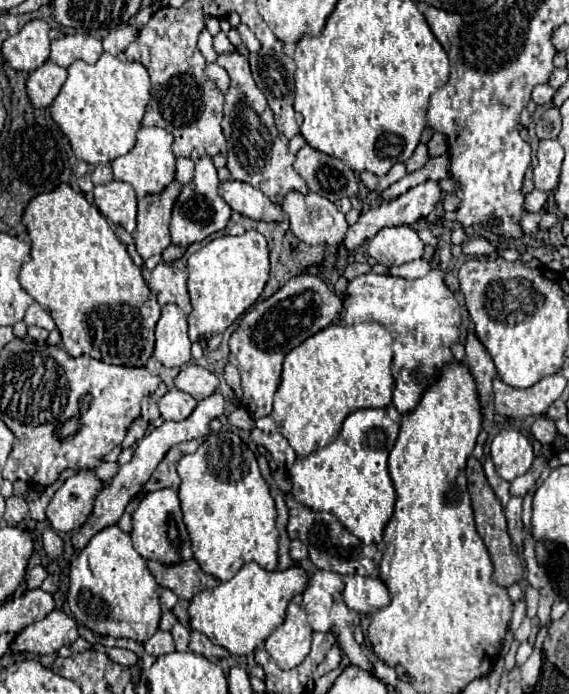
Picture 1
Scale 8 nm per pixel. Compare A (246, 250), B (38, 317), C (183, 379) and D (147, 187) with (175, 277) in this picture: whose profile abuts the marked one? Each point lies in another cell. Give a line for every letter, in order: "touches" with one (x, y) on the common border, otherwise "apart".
A: touches (188, 292)
B: apart
C: apart
D: apart

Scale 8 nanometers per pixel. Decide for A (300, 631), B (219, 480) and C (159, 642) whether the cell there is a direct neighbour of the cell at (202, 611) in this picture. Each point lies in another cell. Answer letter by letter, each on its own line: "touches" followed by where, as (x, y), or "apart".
A: touches (280, 624)
B: touches (247, 563)
C: apart

